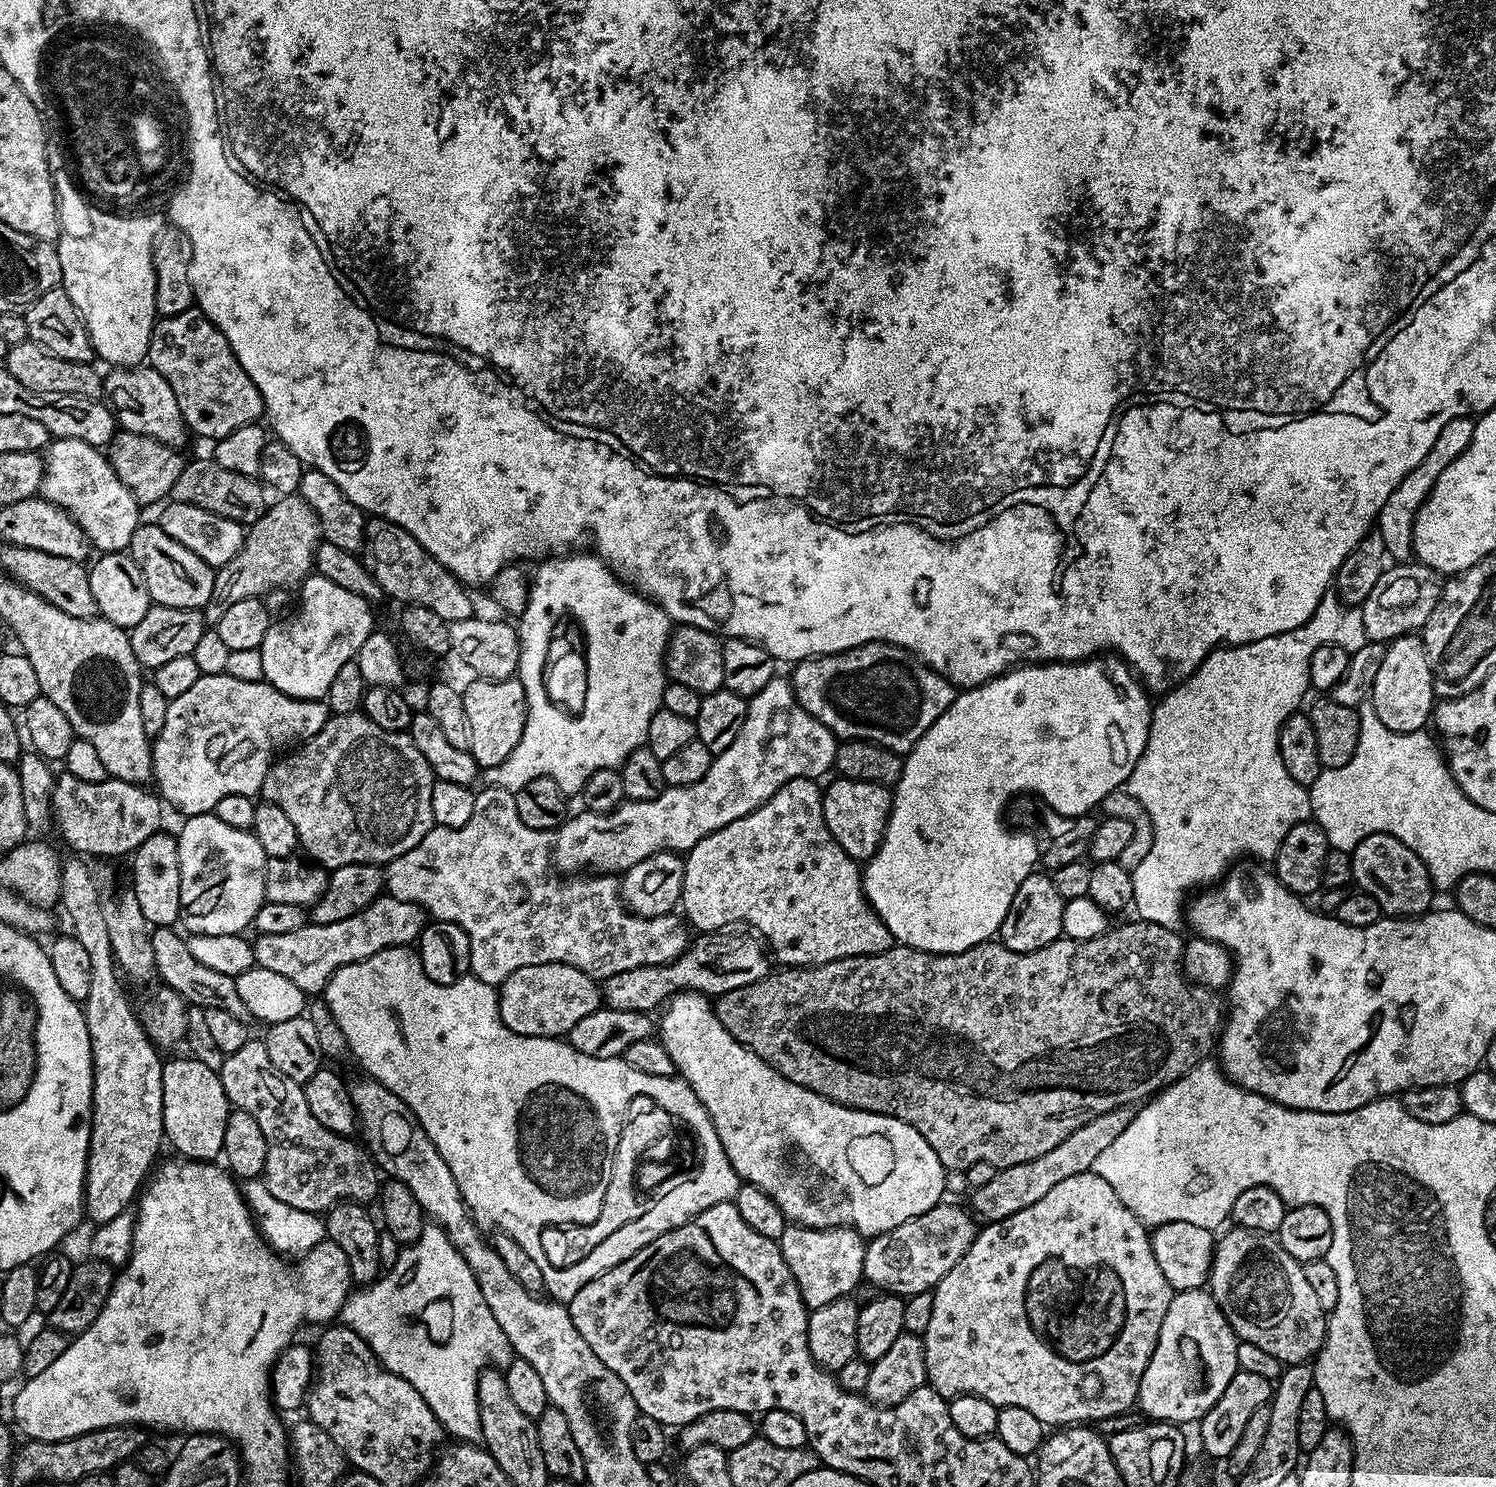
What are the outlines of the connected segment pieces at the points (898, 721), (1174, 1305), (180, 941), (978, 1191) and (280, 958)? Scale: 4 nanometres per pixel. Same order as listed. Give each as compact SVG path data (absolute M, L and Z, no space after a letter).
M879 642L863 644L845 652L831 652L829 656L812 656L808 660L799 661L793 668L796 669L790 673L792 689L802 706L802 710L806 710L806 714L818 718L818 722L822 722L822 726L829 728L841 741L869 740L875 744L881 744L883 748L888 748L892 752L899 752L901 754L907 754L912 751L912 747L922 738L922 734L926 734L926 730L930 730L930 726L934 726L934 722L956 701L958 695L958 689L955 684L950 683L947 678L940 676L934 669L929 668L919 656L907 652L904 648L899 648L897 644L881 644Z
M1195 1288L1175 1293L1166 1310L1166 1318L1162 1318L1154 1354L1142 1374L1136 1395L1138 1408L1152 1422L1185 1426L1191 1420L1192 1423L1200 1421L1210 1406L1222 1398L1222 1390L1230 1386L1230 1378L1238 1371L1237 1343L1236 1333L1211 1291Z
M175 927L156 928L152 934L154 942L154 962L156 963L156 976L167 987L172 988L189 1005L210 1010L227 1010L234 1014L234 1018L247 1021L249 1019L246 1006L238 995L238 986L235 976L218 974L218 970L210 970L210 966L202 966L194 954L190 954L190 946L187 939Z
M1132 1106L1115 1108L1086 1122L1086 1126L1078 1126L1078 1130L1070 1134L1070 1138L1058 1142L1058 1146L1042 1154L1042 1158L1034 1158L1030 1162L1018 1162L1009 1168L999 1169L986 1186L971 1189L971 1211L981 1221L991 1222L1005 1220L1018 1214L1018 1210L1026 1210L1026 1206L1034 1206L1034 1202L1038 1202L1045 1194L1050 1194L1050 1190L1054 1190L1058 1182L1062 1182L1065 1178L1074 1178L1074 1174L1082 1174L1091 1170L1098 1154L1102 1154L1102 1150L1107 1150L1118 1139L1118 1134L1122 1134L1122 1130L1130 1126L1136 1113L1137 1109Z
M382 894L377 900L370 902L370 906L366 906L366 910L362 910L350 918L342 918L342 922L330 922L329 924L306 922L298 930L290 930L290 934L257 935L252 949L257 968L274 970L274 974L282 974L282 978L290 978L290 982L294 982L294 986L298 986L298 990L302 990L306 994L320 994L327 988L332 975L342 966L350 966L354 962L370 958L387 948L402 948L419 941L420 932L425 923L426 913L420 905L398 902L398 898Z

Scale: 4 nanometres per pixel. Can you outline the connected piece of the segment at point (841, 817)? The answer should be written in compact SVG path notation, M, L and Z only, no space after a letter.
M836 778L829 788L823 789L823 793L822 814L838 846L857 862L871 860L880 848L888 816L892 813L892 792L883 784Z

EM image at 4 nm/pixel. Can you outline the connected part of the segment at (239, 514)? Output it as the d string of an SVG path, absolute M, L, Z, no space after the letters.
M211 458L205 460L189 459L184 465L182 474L178 474L178 482L174 482L171 499L186 502L190 506L198 506L202 510L210 510L215 516L225 516L245 526L253 524L264 513L266 488L255 476L234 474L234 470L226 470L226 466L218 466Z

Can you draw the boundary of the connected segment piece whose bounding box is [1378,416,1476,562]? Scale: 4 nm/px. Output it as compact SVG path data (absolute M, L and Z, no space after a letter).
M1459 416L1446 422L1446 426L1442 426L1442 434L1438 434L1434 446L1430 446L1430 454L1426 454L1426 458L1422 458L1422 462L1418 462L1418 466L1414 466L1414 470L1410 470L1406 478L1402 478L1394 494L1386 498L1386 506L1382 506L1378 515L1378 530L1382 534L1382 542L1386 546L1388 556L1391 559L1394 558L1393 561L1404 562L1413 555L1414 518L1421 506L1428 500L1430 490L1434 482L1438 482L1442 470L1446 470L1446 466L1450 466L1450 462L1454 462L1454 458L1458 458L1462 450L1466 450L1466 446L1470 446L1470 438L1474 438L1475 425L1476 420L1470 416Z

